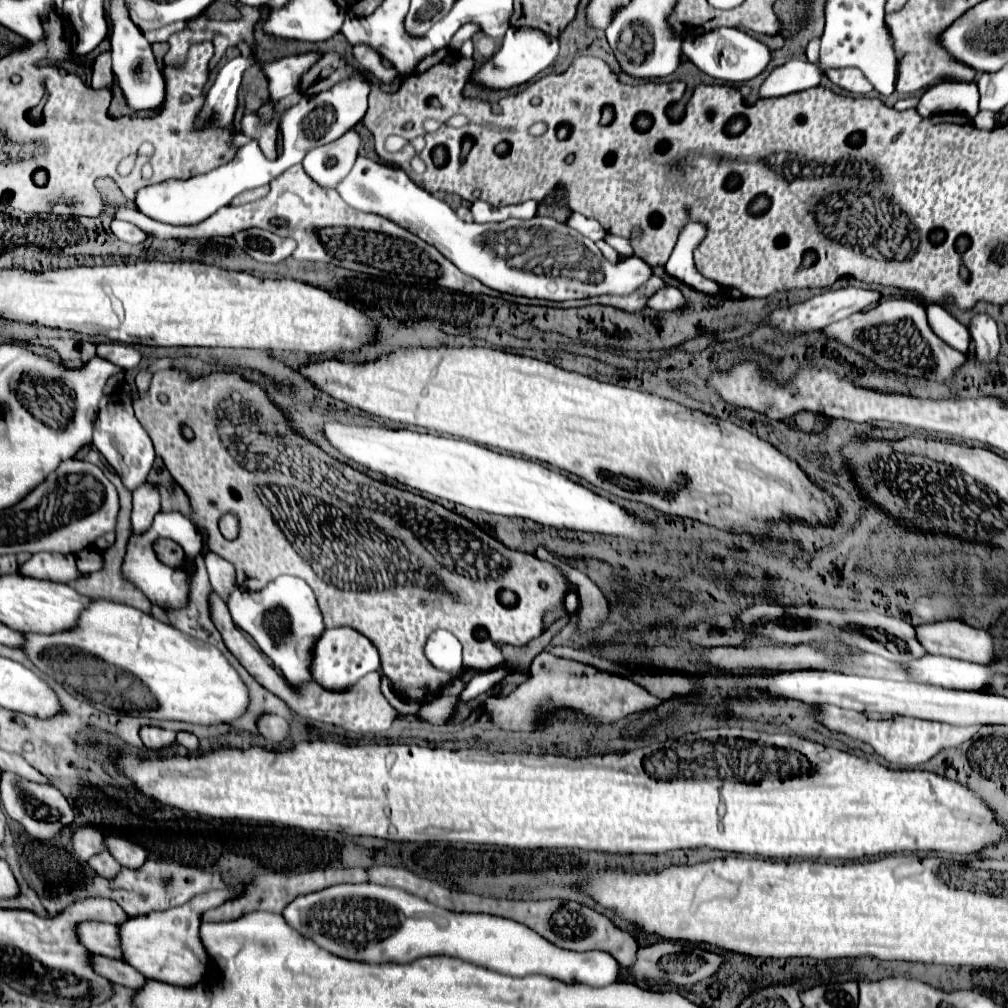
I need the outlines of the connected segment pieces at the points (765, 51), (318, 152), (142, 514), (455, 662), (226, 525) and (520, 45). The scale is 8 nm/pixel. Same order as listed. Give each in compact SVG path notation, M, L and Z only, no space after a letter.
M715 28L711 32L703 32L691 40L687 38L687 40L683 40L681 50L701 72L705 72L713 78L719 78L719 80L727 80L727 82L751 80L757 74L761 74L767 68L767 64L771 62L769 48L737 28Z
M351 128L335 142L329 142L327 146L319 146L307 152L307 156L303 158L303 170L321 188L335 188L339 180L343 180L351 172L359 148L361 136L355 128Z
M143 482L133 492L133 512L131 512L131 524L133 532L143 532L151 526L155 514L161 510L161 492L155 484Z
M437 630L429 636L425 656L433 666L447 672L461 670L461 642L447 630Z
M233 514L223 516L221 522L219 522L219 528L221 528L225 538L235 538L237 536L237 518Z
M509 28L505 40L485 64L471 70L469 82L487 88L487 90L511 90L525 82L531 82L539 72L549 68L559 54L559 40L545 36L541 30L535 28Z

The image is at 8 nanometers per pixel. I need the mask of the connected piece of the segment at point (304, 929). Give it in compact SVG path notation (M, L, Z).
M373 882L337 884L299 896L287 904L281 916L291 928L311 938L323 950L347 960L405 964L429 954L447 954L507 976L545 974L563 982L585 982L589 986L617 982L621 972L619 962L613 956L607 956L607 952L567 952L515 920L491 914L447 912L399 888Z

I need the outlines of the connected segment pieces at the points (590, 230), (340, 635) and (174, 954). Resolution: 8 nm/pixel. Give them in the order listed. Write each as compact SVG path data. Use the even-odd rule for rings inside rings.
M571 212L565 224L571 226L571 228L575 228L577 232L581 232L583 236L591 238L593 242L597 242L597 240L601 240L601 238L605 236L605 230L601 228L601 224L597 224L597 220L585 218L585 216L579 214L579 212Z
M327 628L323 636L319 636L319 640L315 642L309 672L317 684L335 692L335 690L353 686L365 674L379 670L379 666L381 666L379 654L365 636L361 636L359 632L353 632L351 628Z
M187 904L129 918L125 924L121 924L121 938L125 962L151 980L173 986L193 986L195 982L203 982L211 972L201 936L195 936L195 932L187 936Z

